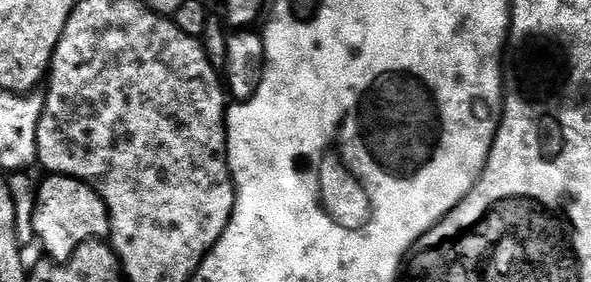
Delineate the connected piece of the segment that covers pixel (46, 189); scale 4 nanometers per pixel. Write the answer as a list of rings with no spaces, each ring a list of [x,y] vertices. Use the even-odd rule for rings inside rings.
[[[47,174],[39,186],[39,195],[35,198],[35,211],[31,214],[31,226],[35,229],[35,238],[47,249],[46,257],[51,260],[66,260],[81,248],[81,244],[103,240],[111,233],[111,217],[107,205],[101,196],[87,182],[70,178],[64,174]]]

